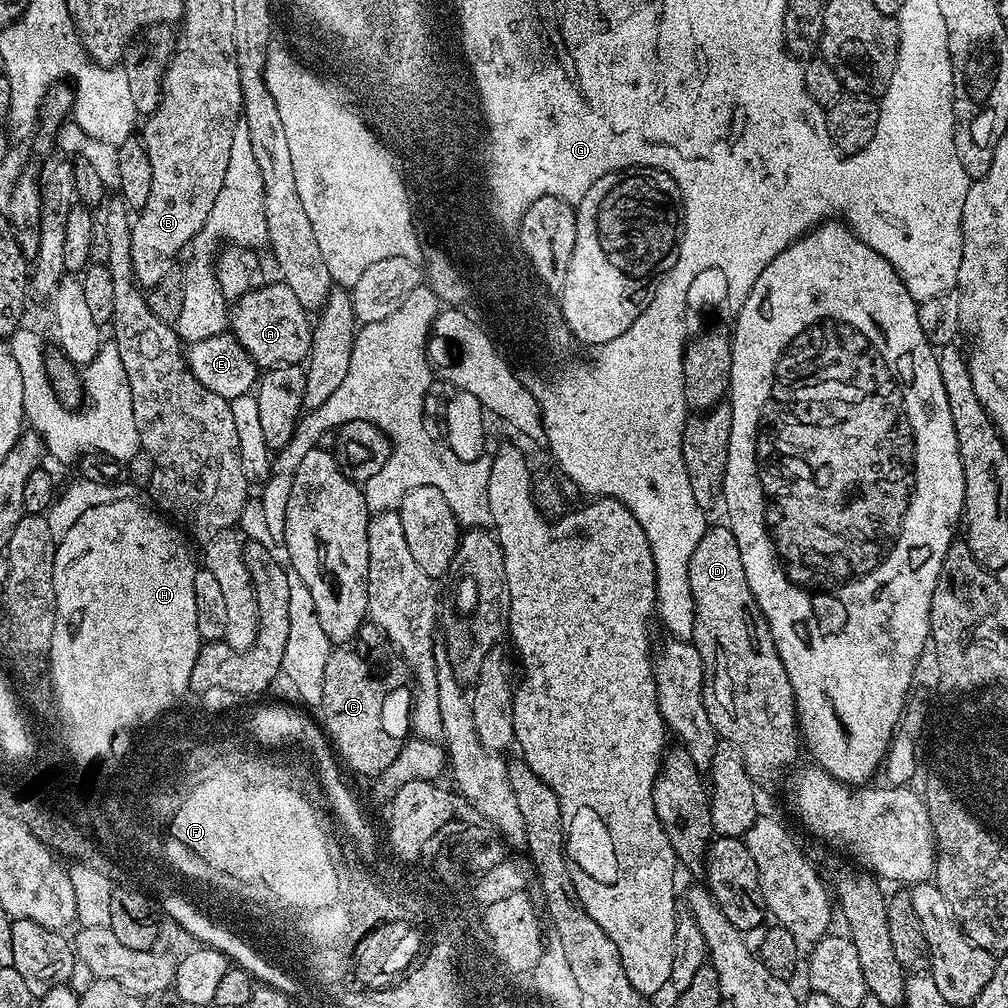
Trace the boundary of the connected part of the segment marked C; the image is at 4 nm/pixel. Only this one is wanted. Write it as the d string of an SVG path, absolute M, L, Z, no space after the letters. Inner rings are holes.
M365 622L355 640L347 646L333 647L326 662L326 678L322 678L318 720L335 755L358 775L378 777L394 758L398 758L405 737L392 732L388 725L388 715L392 712L388 699L407 684L409 687L408 667L376 624Z

